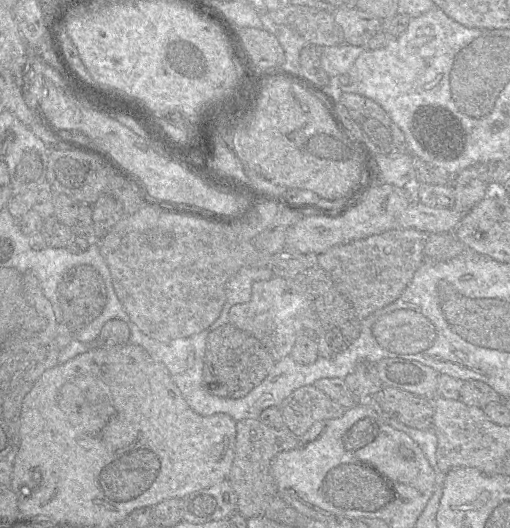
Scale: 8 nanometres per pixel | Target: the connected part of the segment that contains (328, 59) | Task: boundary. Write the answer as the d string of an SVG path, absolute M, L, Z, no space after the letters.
M350 44L321 48L321 65L330 78L337 78L349 72L355 60L365 47Z

